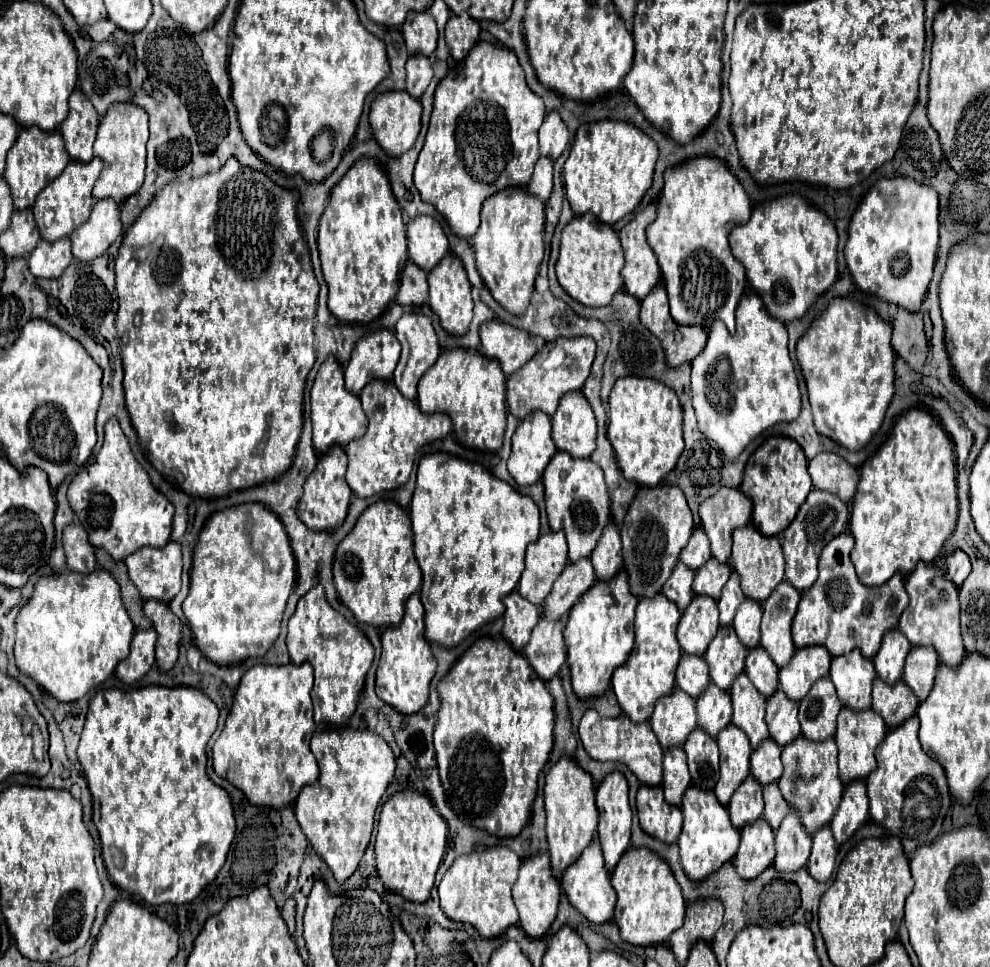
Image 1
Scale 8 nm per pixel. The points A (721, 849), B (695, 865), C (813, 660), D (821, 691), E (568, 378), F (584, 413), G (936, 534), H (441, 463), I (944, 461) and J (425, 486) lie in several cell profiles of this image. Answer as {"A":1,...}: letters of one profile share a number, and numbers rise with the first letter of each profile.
{"A":1,"B":1,"C":2,"D":3,"E":4,"F":5,"G":6,"H":7,"I":6,"J":7}

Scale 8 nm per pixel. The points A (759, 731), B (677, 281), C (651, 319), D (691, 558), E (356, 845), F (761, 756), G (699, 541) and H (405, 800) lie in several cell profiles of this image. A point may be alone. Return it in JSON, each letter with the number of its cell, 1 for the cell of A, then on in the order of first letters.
{"A":1,"B":2,"C":3,"D":4,"E":5,"F":6,"G":4,"H":7}

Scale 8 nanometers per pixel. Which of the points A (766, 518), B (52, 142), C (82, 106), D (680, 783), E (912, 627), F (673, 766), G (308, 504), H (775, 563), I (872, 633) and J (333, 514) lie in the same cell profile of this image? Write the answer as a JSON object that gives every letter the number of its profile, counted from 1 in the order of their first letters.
{"A":1,"B":2,"C":3,"D":4,"E":5,"F":4,"G":6,"H":7,"I":8,"J":6}

